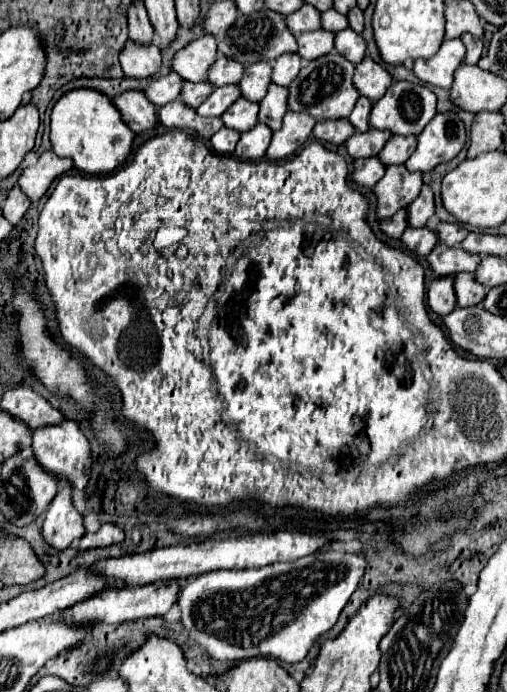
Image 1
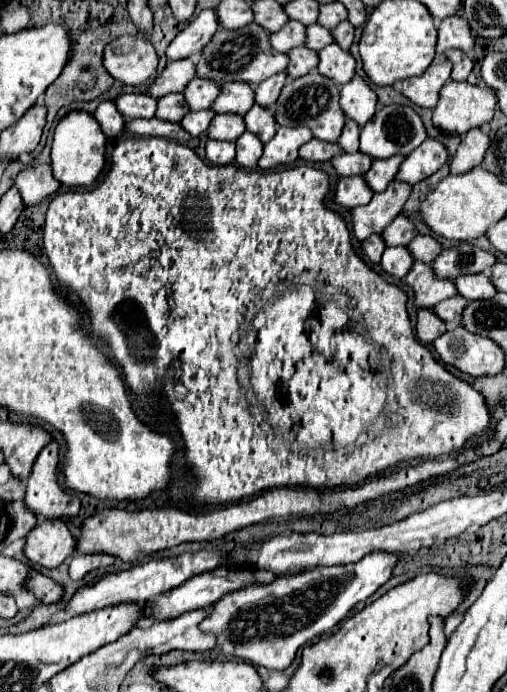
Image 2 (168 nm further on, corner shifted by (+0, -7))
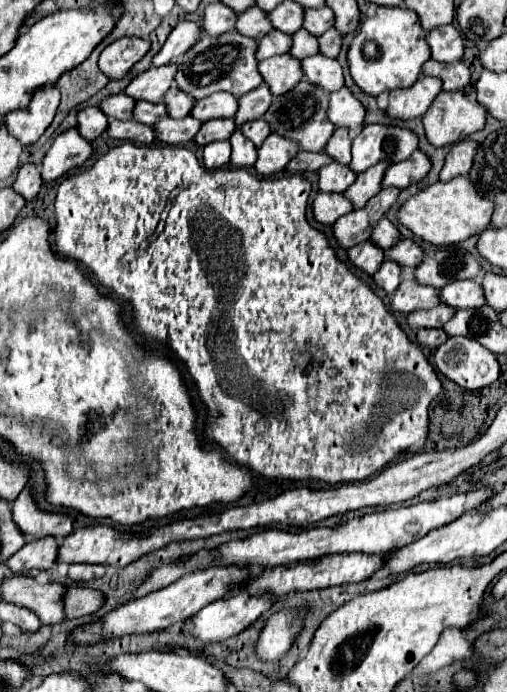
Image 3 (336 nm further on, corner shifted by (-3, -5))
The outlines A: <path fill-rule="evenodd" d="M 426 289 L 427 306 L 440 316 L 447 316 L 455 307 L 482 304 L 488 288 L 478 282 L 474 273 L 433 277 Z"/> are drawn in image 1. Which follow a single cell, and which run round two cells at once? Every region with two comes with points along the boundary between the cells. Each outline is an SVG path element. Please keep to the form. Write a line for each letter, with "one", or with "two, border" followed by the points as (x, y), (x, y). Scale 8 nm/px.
A: two, border (455, 275), (454, 294), (456, 296), (456, 306)

